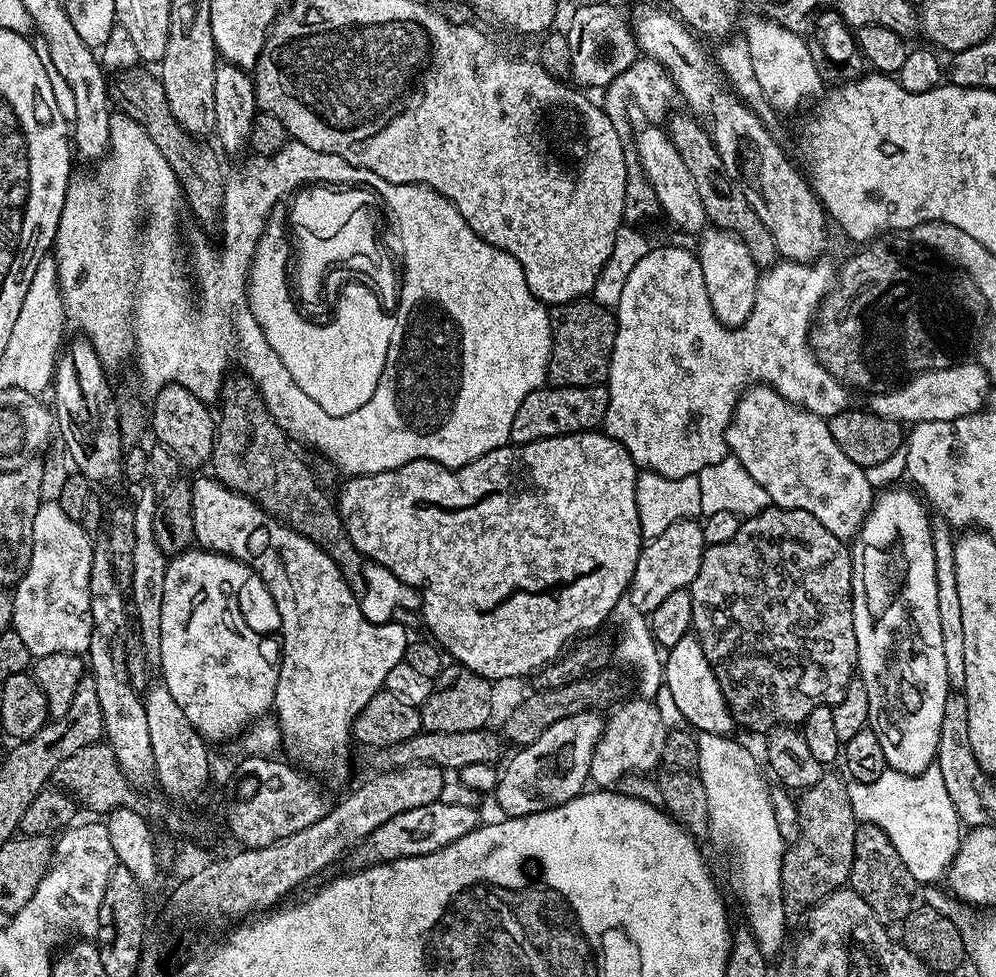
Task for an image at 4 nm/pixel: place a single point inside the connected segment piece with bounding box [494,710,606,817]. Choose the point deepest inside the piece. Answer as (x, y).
(553, 769)

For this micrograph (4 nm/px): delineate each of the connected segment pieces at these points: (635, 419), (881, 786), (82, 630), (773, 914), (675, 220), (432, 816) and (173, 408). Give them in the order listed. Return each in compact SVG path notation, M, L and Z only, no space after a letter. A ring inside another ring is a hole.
M675 246L668 248L653 247L640 262L634 267L626 284L622 287L621 300L614 307L616 317L616 341L612 351L612 365L608 371L606 387L608 390L608 405L602 431L605 436L619 442L630 454L630 458L636 463L637 469L657 472L666 478L682 478L683 476L695 476L706 466L714 466L714 462L722 462L722 458L730 455L728 450L728 427L732 421L732 415L737 402L749 386L766 384L778 394L790 402L794 402L807 412L813 412L822 417L837 416L839 412L849 407L849 389L841 383L840 379L826 370L826 366L820 364L809 344L809 333L817 318L821 301L824 300L834 288L834 268L827 264L827 259L821 258L810 264L796 264L792 260L777 262L761 275L758 282L758 294L754 298L754 310L750 310L750 318L740 328L727 328L714 314L710 306L710 294L706 294L706 278L702 278L702 266L696 252L687 252Z
M933 766L922 774L911 776L889 767L874 782L849 783L848 793L857 821L873 824L885 832L917 885L945 879L948 867L960 849L962 825L954 810L954 802L950 802L942 770Z
M42 501L34 518L31 559L25 575L12 592L12 628L19 634L32 656L46 654L87 653L92 632L92 610L90 610L90 570L94 542L91 535L76 521L62 511L57 501Z
M706 732L697 733L695 737L698 746L696 773L708 799L709 839L722 850L730 846L733 862L730 884L742 896L746 926L754 934L762 956L775 959L785 947L788 922L782 894L782 862L787 844L770 802L771 785L744 758L743 748L732 740L733 737Z
M648 124L636 136L636 156L640 159L643 179L648 181L656 200L660 203L660 212L668 215L673 229L699 234L708 224L706 210L702 210L702 198L698 198L698 189L694 187L694 178L686 162L674 150L674 142L670 142L667 131L654 124Z
M441 800L426 806L414 806L414 810L406 810L402 814L394 814L390 822L382 822L378 830L369 834L361 844L357 844L351 853L353 865L367 866L370 864L390 864L394 860L425 856L431 852L450 846L450 842L458 842L466 834L470 834L478 826L476 808L446 805Z
M167 384L155 393L150 406L150 432L153 432L159 443L173 452L185 469L200 468L209 463L212 447L215 444L216 423L212 412L205 401L198 399L190 390L177 384Z

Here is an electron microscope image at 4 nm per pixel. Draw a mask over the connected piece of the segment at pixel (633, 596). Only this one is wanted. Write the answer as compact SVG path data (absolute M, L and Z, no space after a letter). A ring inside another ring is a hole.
M699 519L674 522L674 526L669 526L663 534L658 534L658 538L647 541L641 547L627 598L638 610L651 614L668 595L674 594L674 590L691 589L698 566L702 566L705 547L704 525Z

